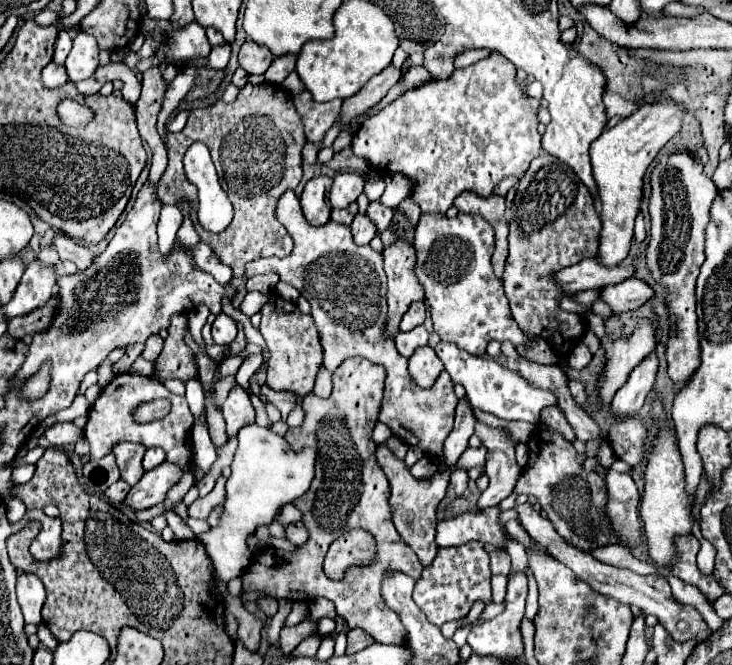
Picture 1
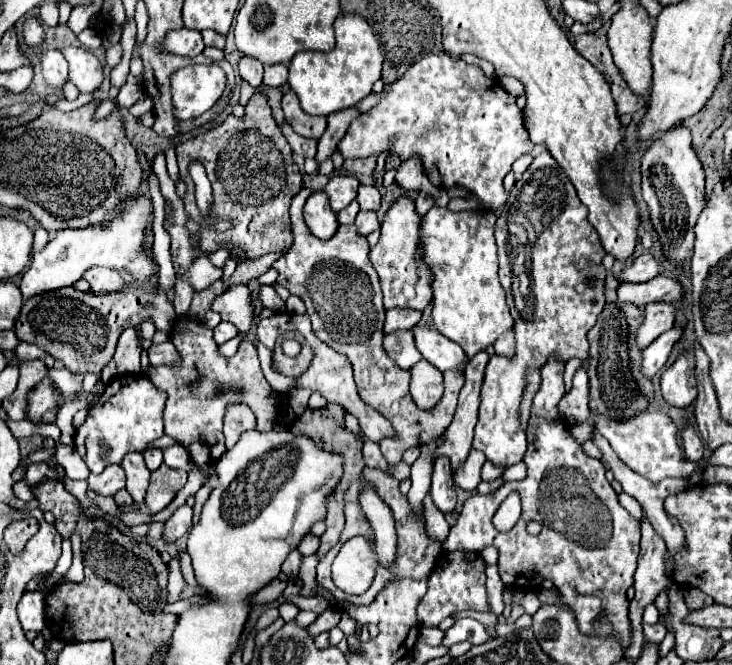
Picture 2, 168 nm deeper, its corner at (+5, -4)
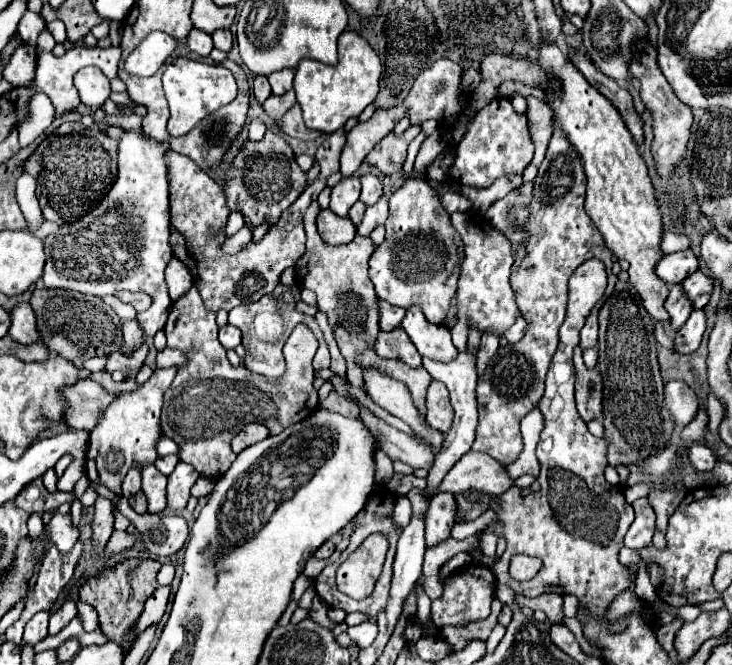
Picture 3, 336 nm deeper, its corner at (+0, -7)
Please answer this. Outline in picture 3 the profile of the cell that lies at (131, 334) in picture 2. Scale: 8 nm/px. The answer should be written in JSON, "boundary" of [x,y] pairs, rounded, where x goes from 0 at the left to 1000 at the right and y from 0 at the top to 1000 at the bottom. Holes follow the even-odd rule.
{"boundary":[[[173,481],[168,487],[168,511],[171,511],[171,517],[168,517],[171,526],[176,526],[176,523],[190,526],[195,520],[198,508],[195,508],[195,499],[193,499],[187,481]]]}

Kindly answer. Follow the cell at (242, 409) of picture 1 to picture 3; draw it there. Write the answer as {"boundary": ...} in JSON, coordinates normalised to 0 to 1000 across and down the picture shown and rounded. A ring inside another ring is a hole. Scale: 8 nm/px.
{"boundary":[[[343,635],[337,638],[316,665],[316,674],[321,683],[327,683],[329,677],[335,677],[337,671],[348,668],[348,665],[357,665],[367,656],[367,647],[359,641],[359,638],[351,638],[351,635]]]}

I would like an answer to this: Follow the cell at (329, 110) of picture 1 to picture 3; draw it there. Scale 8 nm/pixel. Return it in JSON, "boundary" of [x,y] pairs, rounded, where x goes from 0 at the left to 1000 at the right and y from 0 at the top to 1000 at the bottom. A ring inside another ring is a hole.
{"boundary":[[[406,156],[387,174],[384,195],[400,208],[408,208],[408,211],[433,211],[441,205],[436,195],[422,195],[417,189],[417,183],[411,177],[411,159],[406,159]]]}

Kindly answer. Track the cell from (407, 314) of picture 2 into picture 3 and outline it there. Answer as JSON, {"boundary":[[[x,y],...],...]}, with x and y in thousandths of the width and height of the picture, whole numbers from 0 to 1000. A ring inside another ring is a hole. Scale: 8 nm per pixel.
{"boundary":[[[518,454],[518,463],[520,463],[520,484],[518,484],[518,490],[526,499],[540,496],[548,487],[548,478],[553,478],[553,463],[534,460],[529,454]]]}

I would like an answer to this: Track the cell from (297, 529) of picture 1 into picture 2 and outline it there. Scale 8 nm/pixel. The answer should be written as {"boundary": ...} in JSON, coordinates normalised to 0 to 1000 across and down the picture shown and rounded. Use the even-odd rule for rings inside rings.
{"boundary":[[[418,805],[418,811],[415,811],[415,817],[410,817],[410,823],[407,823],[407,829],[413,832],[413,835],[429,835],[432,829],[434,829],[434,823],[437,823],[437,808],[432,808],[432,805]]]}

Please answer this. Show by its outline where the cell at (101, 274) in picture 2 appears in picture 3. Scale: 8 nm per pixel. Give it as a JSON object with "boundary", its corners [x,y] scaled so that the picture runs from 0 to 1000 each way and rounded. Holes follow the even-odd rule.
{"boundary":[[[163,436],[160,442],[154,442],[160,451],[165,451],[165,454],[173,454],[173,457],[179,457],[187,469],[195,469],[195,466],[201,466],[204,460],[206,460],[206,448],[201,445],[201,442],[195,442],[195,439],[176,439],[176,436]]]}

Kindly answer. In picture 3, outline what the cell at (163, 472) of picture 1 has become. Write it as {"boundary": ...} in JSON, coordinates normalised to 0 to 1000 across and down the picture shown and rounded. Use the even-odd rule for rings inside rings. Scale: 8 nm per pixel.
{"boundary":[[[245,695],[239,707],[228,716],[228,764],[231,767],[250,767],[258,752],[258,737],[272,719],[264,701]]]}

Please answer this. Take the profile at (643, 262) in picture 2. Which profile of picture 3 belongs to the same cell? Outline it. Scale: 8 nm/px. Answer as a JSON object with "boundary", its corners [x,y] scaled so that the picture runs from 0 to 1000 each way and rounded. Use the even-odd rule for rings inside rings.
{"boundary":[[[930,376],[930,379],[919,379],[919,382],[908,382],[898,400],[895,400],[895,412],[917,427],[925,427],[930,421],[936,421],[941,412],[947,412],[952,406],[952,385],[947,382],[947,376]]]}

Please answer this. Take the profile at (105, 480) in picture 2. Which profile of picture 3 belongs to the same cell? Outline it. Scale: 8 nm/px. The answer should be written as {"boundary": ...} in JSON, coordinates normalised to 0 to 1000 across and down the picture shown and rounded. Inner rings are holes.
{"boundary":[[[176,707],[176,713],[171,716],[168,728],[165,728],[165,740],[171,749],[187,743],[193,737],[193,710],[190,707]]]}

